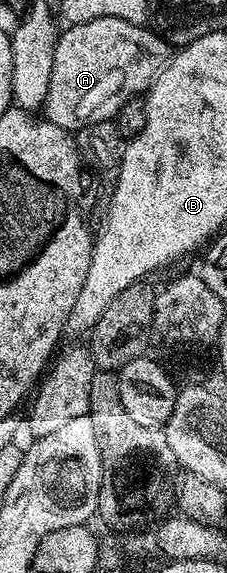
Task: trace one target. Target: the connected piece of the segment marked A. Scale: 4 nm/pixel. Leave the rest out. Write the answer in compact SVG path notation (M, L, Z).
M105 16L66 28L55 44L49 94L46 95L43 114L51 124L70 132L79 131L93 122L114 119L126 102L146 93L169 59L169 45L158 32L123 18Z

